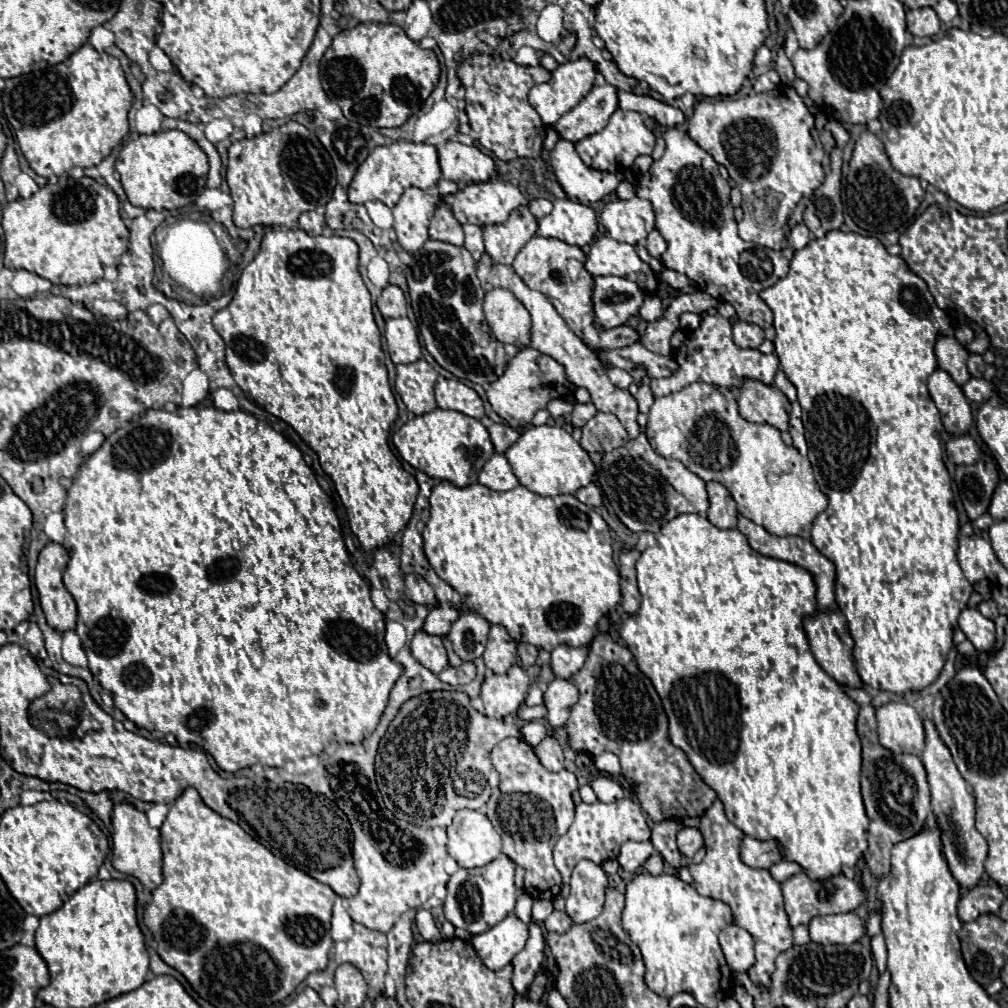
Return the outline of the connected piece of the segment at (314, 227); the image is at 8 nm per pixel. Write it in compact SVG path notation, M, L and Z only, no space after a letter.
M304 212L300 216L298 224L310 236L318 236L318 234L322 234L322 228L324 228L324 216L318 214L318 212Z

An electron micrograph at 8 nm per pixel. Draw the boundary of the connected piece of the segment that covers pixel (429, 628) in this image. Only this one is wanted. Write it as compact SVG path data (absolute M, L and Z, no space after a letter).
M432 608L424 620L422 630L430 636L444 636L448 628L456 622L456 616L460 616L456 608Z

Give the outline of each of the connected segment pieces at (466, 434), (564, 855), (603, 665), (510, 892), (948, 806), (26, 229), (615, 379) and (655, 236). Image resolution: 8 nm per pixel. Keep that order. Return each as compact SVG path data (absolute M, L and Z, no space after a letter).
M436 408L428 414L410 418L392 438L398 454L416 470L426 472L430 478L448 480L458 488L474 484L478 480L480 468L494 454L488 430L470 416L454 410Z
M622 798L612 804L604 804L600 800L594 804L580 802L576 806L576 816L572 826L568 828L564 836L558 838L554 846L554 864L558 872L562 874L562 892L560 892L562 898L568 896L568 880L574 866L580 860L592 860L594 864L602 864L610 858L616 858L620 852L620 846L626 840L648 840L648 838L650 838L650 828L646 824L646 818L642 816L640 806L634 800Z
M596 634L590 642L584 666L574 674L572 682L580 690L578 702L572 706L566 722L568 746L576 752L586 752L596 758L602 752L612 752L620 758L624 778L634 788L640 806L654 820L668 820L672 816L702 816L716 792L708 788L696 770L690 766L686 754L668 740L668 718L652 682L638 670L632 652L610 638L610 634Z
M498 856L486 866L480 868L460 868L448 880L448 896L444 900L446 920L456 928L468 930L470 934L482 934L494 924L504 920L516 904L516 886L514 886L514 862L508 856Z
M924 720L926 728L926 750L922 752L922 762L928 774L930 790L932 790L932 810L942 826L942 840L944 840L944 856L948 860L952 876L958 880L962 890L970 890L978 884L978 880L984 874L984 860L988 856L988 842L984 836L974 828L974 800L972 800L972 788L968 788L968 782L960 776L956 770L956 764L946 748L946 744L940 740L934 724L930 720Z
M86 176L66 182L64 188L48 182L28 200L18 198L6 204L2 210L2 226L4 266L34 272L56 286L88 284L100 279L113 281L128 250L128 228L120 218L116 194Z
M616 366L608 368L608 378L610 378L612 384L618 386L618 388L628 388L628 386L632 384L632 376L630 376L626 370L616 368Z
M652 230L652 232L648 234L646 250L648 250L648 252L650 252L650 256L654 256L654 258L660 258L660 256L662 256L662 252L666 250L666 240L660 236L660 232L658 232L658 230Z

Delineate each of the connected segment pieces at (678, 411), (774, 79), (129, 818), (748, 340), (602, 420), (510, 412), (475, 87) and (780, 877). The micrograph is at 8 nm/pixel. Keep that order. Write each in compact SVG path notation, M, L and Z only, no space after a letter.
M696 382L678 392L656 398L648 412L646 436L660 456L680 460L688 470L706 482L720 482L732 494L738 512L754 524L766 528L770 534L810 538L812 520L828 508L828 498L818 490L810 460L806 456L800 456L794 446L786 446L780 438L778 428L744 420L738 414L736 398L728 388Z
M770 70L770 72L764 72L762 76L758 76L756 78L756 82L754 82L754 90L756 92L768 92L768 90L772 90L772 88L776 88L780 84L780 78L778 78L778 74L776 74L776 70Z
M120 802L112 810L112 866L124 874L138 878L148 890L154 890L162 882L162 850L160 832L150 826L144 812L136 810L132 804Z
M734 322L732 330L734 330L734 342L740 348L758 348L766 340L764 330L760 326L756 326L756 324Z
M598 412L594 418L590 418L582 426L582 438L580 446L586 452L610 452L614 448L620 448L628 444L628 432L620 424L620 420L612 414Z
M526 348L508 362L506 372L494 384L490 384L486 396L492 404L492 410L502 416L512 428L526 428L530 426L534 412L546 408L546 402L550 398L566 398L574 394L574 390L576 388L566 380L564 368L556 360L550 360L550 356L542 356L538 352L532 352L532 348Z
M474 52L458 64L458 80L462 82L466 96L466 114L470 128L476 132L478 142L496 154L500 160L510 162L516 158L534 158L542 152L546 126L538 112L528 104L528 90L536 84L548 82L550 72L542 66L520 66L514 60L494 58L492 54Z
M782 860L782 862L778 862L778 864L774 864L774 866L770 868L770 874L772 874L772 878L774 878L776 882L784 882L786 878L790 878L790 876L794 876L794 874L800 874L800 872L802 872L802 868L800 868L798 864L788 862L788 860Z

